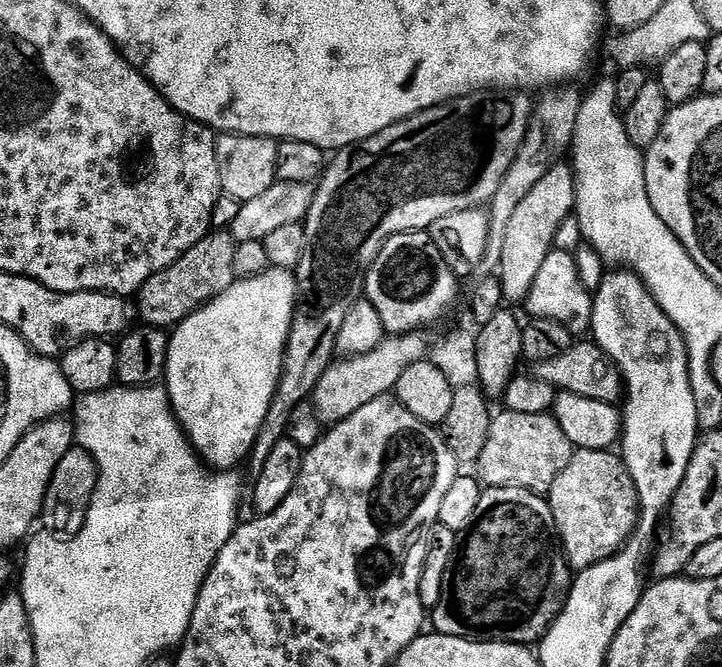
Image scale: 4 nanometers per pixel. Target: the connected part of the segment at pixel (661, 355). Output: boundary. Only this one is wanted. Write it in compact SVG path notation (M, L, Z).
M627 270L611 272L614 273L604 277L597 292L595 289L593 293L588 322L589 325L592 324L593 341L617 367L624 383L626 404L623 403L621 413L620 457L635 484L635 489L638 490L641 521L657 523L660 517L656 515L656 508L648 508L648 505L669 505L684 482L700 436L697 406L689 380L687 348L679 328L661 310L645 284Z

